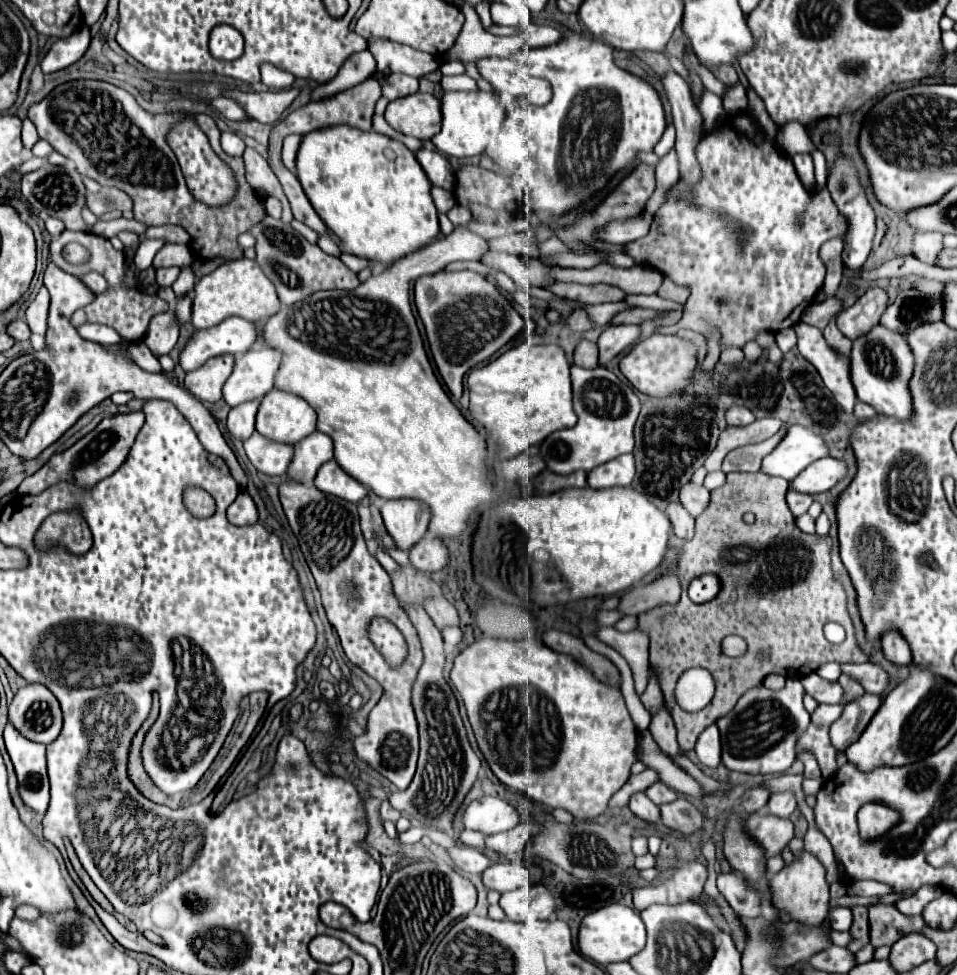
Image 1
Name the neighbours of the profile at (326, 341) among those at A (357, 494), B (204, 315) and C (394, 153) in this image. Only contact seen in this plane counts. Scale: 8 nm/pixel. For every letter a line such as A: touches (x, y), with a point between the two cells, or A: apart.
A: touches (350, 474)
B: touches (272, 315)
C: touches (408, 255)

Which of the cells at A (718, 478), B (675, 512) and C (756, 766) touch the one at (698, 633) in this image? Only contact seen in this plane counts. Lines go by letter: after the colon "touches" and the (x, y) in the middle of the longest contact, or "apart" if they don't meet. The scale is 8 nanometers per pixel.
A: touches (722, 485)
B: touches (684, 539)
C: touches (737, 700)

